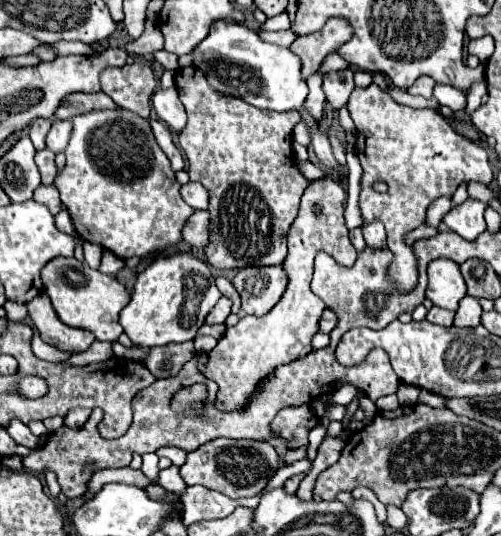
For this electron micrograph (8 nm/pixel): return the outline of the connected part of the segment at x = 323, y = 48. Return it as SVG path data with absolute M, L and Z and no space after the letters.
M329 18L329 22L319 32L299 36L291 46L291 52L299 54L303 60L303 78L317 72L325 56L337 52L341 44L349 42L351 36L353 28L349 22L345 22L345 18Z

